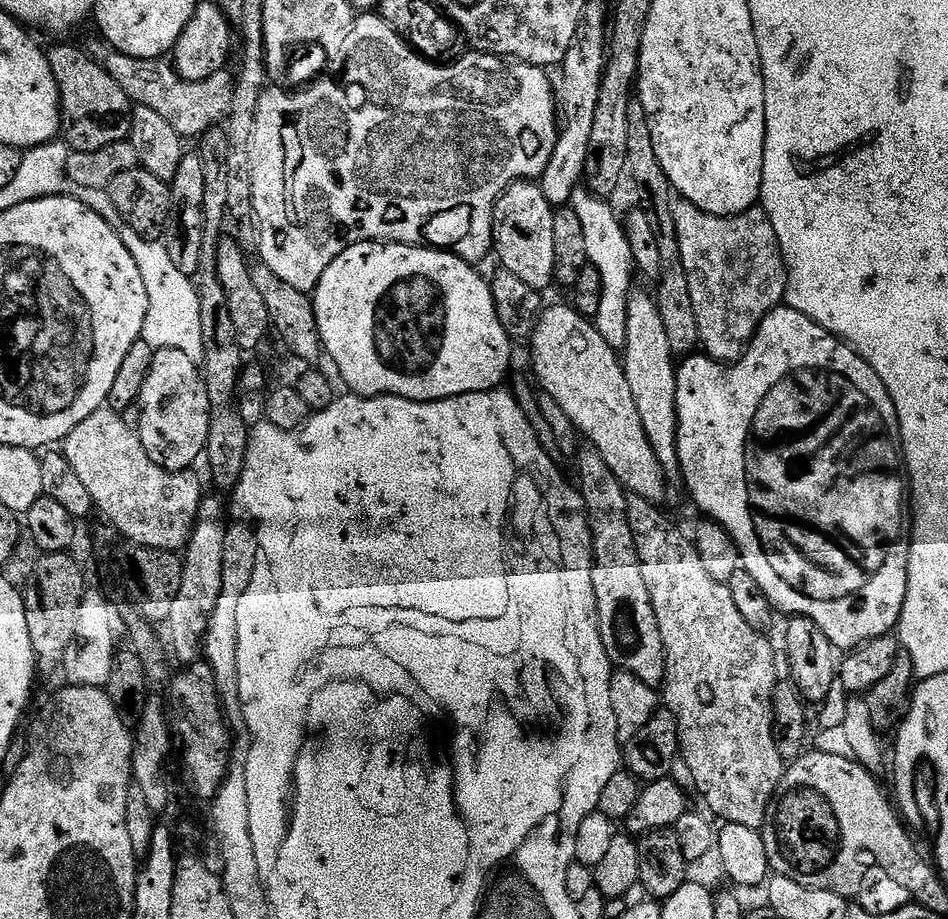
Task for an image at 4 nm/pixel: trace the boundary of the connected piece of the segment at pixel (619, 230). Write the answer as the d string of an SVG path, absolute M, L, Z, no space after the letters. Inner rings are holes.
M579 186L574 190L570 206L582 222L588 263L596 267L598 274L602 274L602 306L598 306L598 314L594 317L594 323L597 330L605 336L614 337L615 340L614 335L616 335L615 343L622 346L626 342L628 298L634 291L634 285L632 285L634 265L630 254L630 242L624 233L621 217L619 215L616 217L608 204L611 203L607 199L594 195L588 191L587 187Z

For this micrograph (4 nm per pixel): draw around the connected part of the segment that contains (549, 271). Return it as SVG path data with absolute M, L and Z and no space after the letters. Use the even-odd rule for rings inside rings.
M517 180L496 199L496 207L492 210L492 242L494 256L500 259L500 268L510 270L517 278L522 278L526 286L543 293L544 288L553 287L556 271L554 270L554 218L556 213L550 202L546 202L546 194L542 194L539 183L530 180Z

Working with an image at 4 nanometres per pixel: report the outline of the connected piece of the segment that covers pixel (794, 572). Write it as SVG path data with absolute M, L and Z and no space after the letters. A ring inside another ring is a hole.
M781 306L768 312L766 318L758 326L758 330L754 334L754 338L748 343L748 348L744 351L744 357L737 360L735 364L722 364L719 360L712 359L707 354L693 354L683 361L676 370L676 413L678 414L678 458L680 459L679 475L684 476L684 480L688 483L688 492L692 495L692 500L705 512L703 514L709 521L716 521L729 532L730 538L737 544L740 551L740 563L746 571L758 582L758 586L762 586L762 591L766 594L766 598L770 598L773 609L777 613L785 612L785 617L804 616L807 620L812 620L814 626L818 626L818 630L822 630L822 634L826 634L826 638L830 638L830 642L838 650L855 650L862 644L868 643L869 640L877 640L879 636L887 636L900 623L900 615L902 614L902 606L906 602L906 590L908 589L908 551L912 545L910 535L910 484L906 479L906 465L904 463L904 444L900 441L900 423L898 422L898 414L894 402L890 398L890 394L886 390L886 386L882 386L882 382L878 378L878 374L874 374L874 370L861 358L855 348L845 344L836 336L831 336L822 326L815 324L810 318L806 318L806 314L798 314L798 310Z

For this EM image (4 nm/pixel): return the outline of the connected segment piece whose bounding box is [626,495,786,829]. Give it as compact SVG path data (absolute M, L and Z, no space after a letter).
M634 495L628 497L626 515L630 518L630 530L634 530L634 546L638 550L638 562L642 566L642 579L646 581L646 590L650 590L650 602L654 606L654 618L658 618L658 630L662 630L664 653L668 659L662 685L662 700L667 711L676 718L678 738L680 739L680 756L684 758L686 766L690 768L694 788L700 791L701 798L708 803L709 810L707 809L707 811L713 817L721 816L721 821L724 824L763 829L768 817L768 808L776 796L780 779L784 777L786 767L785 760L778 754L778 746L774 746L774 734L772 733L772 699L778 683L776 656L772 653L772 644L768 641L769 637L763 632L754 630L754 626L748 625L742 619L741 612L734 606L734 598L730 598L728 585L710 578L709 571L705 569L695 543L687 535L684 537L660 511L661 509L657 505L651 504L646 498Z

